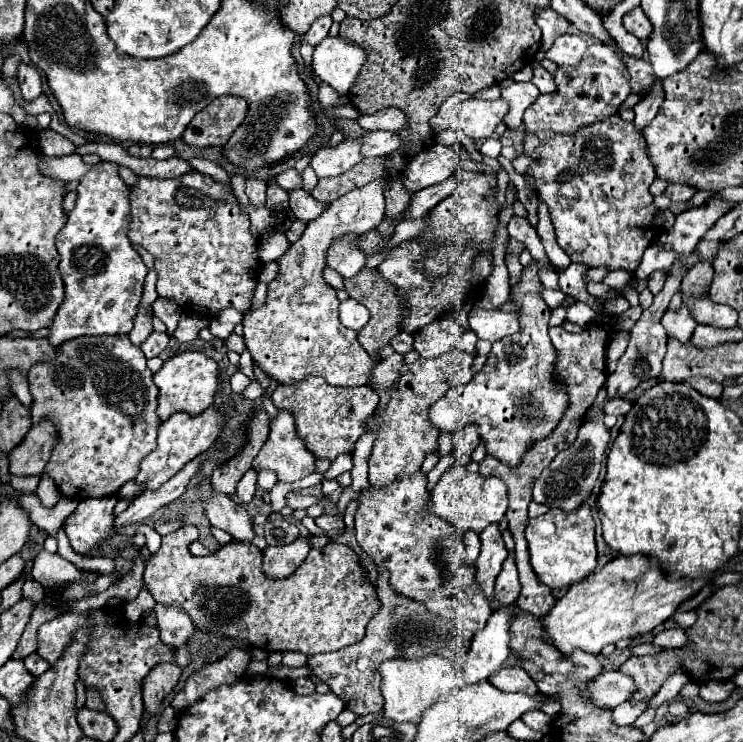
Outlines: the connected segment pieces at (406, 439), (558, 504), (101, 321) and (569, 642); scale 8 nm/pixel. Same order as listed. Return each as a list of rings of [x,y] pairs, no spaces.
[[[463,350],[445,352],[445,356],[429,358],[429,360],[417,360],[413,364],[405,362],[403,354],[391,354],[377,362],[377,368],[373,368],[373,376],[369,380],[369,388],[373,390],[387,390],[389,402],[383,410],[375,412],[367,424],[367,432],[373,432],[377,438],[373,442],[373,454],[369,458],[369,480],[375,488],[385,486],[393,482],[399,476],[409,476],[417,472],[425,460],[427,454],[431,454],[437,448],[439,432],[429,424],[429,408],[435,404],[441,394],[441,384],[445,378],[451,376],[451,370],[469,368],[473,364],[475,356]]]
[[[603,414],[597,416],[597,420],[587,420],[579,432],[577,432],[577,440],[565,450],[559,452],[553,462],[549,464],[549,468],[545,468],[545,472],[535,480],[533,486],[533,500],[539,504],[545,504],[547,508],[557,508],[563,512],[573,512],[577,510],[591,494],[599,472],[601,472],[601,462],[609,444],[609,428],[605,428],[603,424]]]
[[[103,162],[81,178],[77,186],[77,204],[69,214],[67,224],[57,234],[65,300],[47,328],[47,338],[53,346],[77,336],[129,334],[133,328],[133,316],[137,314],[137,304],[143,294],[147,268],[141,254],[127,238],[129,188],[119,178],[117,170],[117,164]]]
[[[617,556],[587,580],[573,584],[539,622],[565,658],[569,658],[575,648],[599,656],[607,644],[641,636],[663,624],[675,614],[675,608],[683,600],[697,594],[709,580],[711,574],[699,574],[693,580],[667,582],[657,560],[649,560],[647,556]]]

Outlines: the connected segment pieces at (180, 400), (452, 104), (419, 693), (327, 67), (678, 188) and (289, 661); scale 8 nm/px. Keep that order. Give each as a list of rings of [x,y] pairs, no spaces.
[[[181,352],[167,360],[159,372],[153,374],[153,380],[159,388],[157,396],[157,416],[167,420],[175,412],[201,414],[213,404],[213,394],[217,390],[217,362],[207,358],[201,352]]]
[[[451,95],[431,119],[431,129],[438,134],[442,130],[451,128],[463,132],[473,140],[487,140],[489,136],[493,136],[495,126],[503,120],[507,110],[509,106],[503,98],[491,102],[469,98],[457,103]]]
[[[439,654],[423,656],[421,660],[385,660],[379,666],[381,674],[381,696],[385,698],[385,718],[395,722],[419,722],[421,714],[433,706],[437,700],[449,696],[461,686],[461,674],[451,666],[451,662]]]
[[[327,36],[313,52],[313,72],[331,84],[339,94],[347,94],[365,64],[367,52],[341,36]]]
[[[669,184],[663,192],[671,202],[687,202],[695,190],[691,186],[685,186],[685,184]]]
[[[283,652],[283,666],[301,668],[301,666],[305,666],[305,660],[307,660],[307,656],[301,652]]]

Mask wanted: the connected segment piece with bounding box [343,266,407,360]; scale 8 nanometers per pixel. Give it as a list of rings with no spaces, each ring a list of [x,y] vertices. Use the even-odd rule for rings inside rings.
[[[361,268],[361,274],[343,280],[343,288],[347,290],[347,294],[357,294],[357,302],[361,302],[365,308],[369,308],[371,318],[369,322],[359,330],[359,342],[361,346],[369,352],[369,356],[373,356],[373,360],[379,360],[379,350],[385,348],[391,338],[399,332],[399,324],[401,318],[405,318],[407,308],[403,306],[403,300],[397,296],[397,288],[393,288],[393,284],[389,284],[389,280],[385,280],[377,268]]]

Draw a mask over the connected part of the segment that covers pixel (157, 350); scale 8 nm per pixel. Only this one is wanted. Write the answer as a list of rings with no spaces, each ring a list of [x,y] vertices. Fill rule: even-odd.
[[[153,332],[143,344],[141,344],[141,350],[147,358],[153,358],[153,356],[159,356],[169,344],[169,336],[167,334],[157,334]]]

